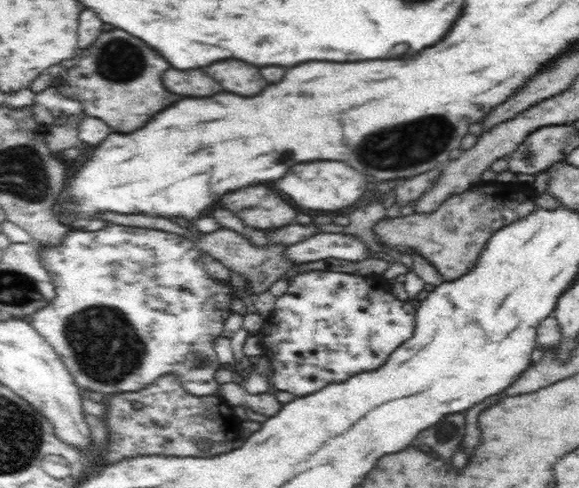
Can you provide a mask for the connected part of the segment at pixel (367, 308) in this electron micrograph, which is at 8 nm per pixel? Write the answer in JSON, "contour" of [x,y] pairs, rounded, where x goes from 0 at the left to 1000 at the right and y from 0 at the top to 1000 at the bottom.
{"contour":[[[535,553],[511,564],[499,578],[494,602],[477,611],[475,635],[447,689],[456,730],[470,742],[463,781],[473,787],[473,797],[532,811],[570,783],[584,785],[584,779],[596,781],[613,766],[656,754],[674,725],[712,689],[718,627],[718,621],[684,613],[660,590],[646,590],[639,574],[622,564],[566,553]]]}

